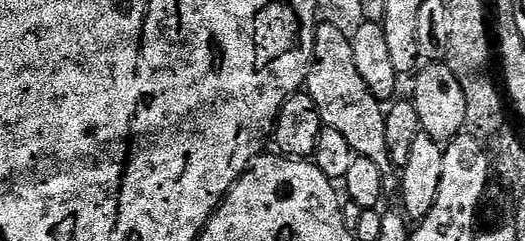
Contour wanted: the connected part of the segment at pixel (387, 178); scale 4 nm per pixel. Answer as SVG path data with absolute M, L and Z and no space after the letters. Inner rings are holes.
M320 22L316 26L314 57L307 73L305 91L313 97L324 126L344 134L354 154L373 161L381 169L384 194L396 194L401 187L401 177L388 151L386 112L357 70L351 40L350 36L333 25Z

